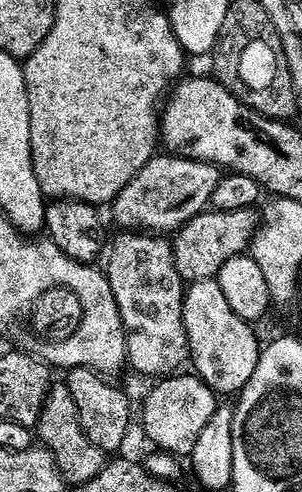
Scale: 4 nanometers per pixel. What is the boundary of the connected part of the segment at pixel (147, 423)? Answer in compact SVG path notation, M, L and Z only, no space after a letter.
M177 374L175 377L161 379L144 399L144 431L153 443L153 448L177 457L190 457L202 429L210 425L218 406L218 396L195 374Z

